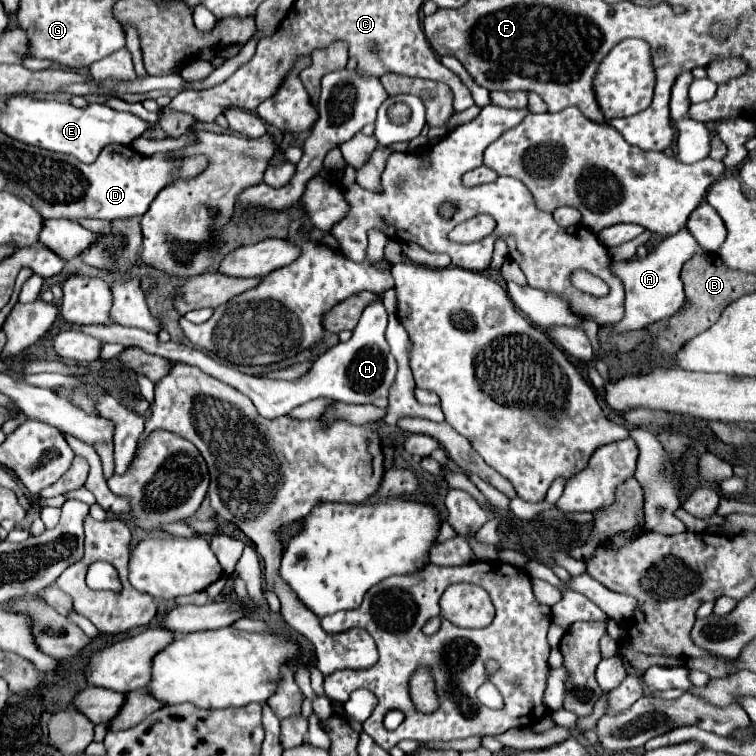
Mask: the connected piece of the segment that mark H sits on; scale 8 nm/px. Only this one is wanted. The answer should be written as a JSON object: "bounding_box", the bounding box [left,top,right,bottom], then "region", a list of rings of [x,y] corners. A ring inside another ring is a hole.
{"bounding_box":[52,302,396,420],"region":[[[372,302],[358,326],[354,328],[354,334],[348,342],[340,342],[336,346],[332,346],[328,352],[324,352],[314,364],[312,368],[302,376],[302,380],[268,380],[268,378],[256,378],[256,376],[248,376],[244,372],[240,372],[236,366],[230,366],[218,358],[212,358],[210,354],[204,354],[196,348],[188,348],[184,344],[176,344],[176,342],[160,342],[156,334],[150,334],[146,330],[140,328],[126,328],[126,326],[72,326],[68,322],[60,322],[56,324],[56,328],[52,328],[52,332],[60,332],[66,328],[76,328],[82,330],[84,334],[96,336],[104,342],[118,342],[122,346],[138,346],[144,352],[150,354],[158,354],[162,358],[168,358],[172,362],[184,362],[184,364],[194,364],[200,370],[208,372],[210,376],[234,386],[236,390],[240,390],[242,394],[246,394],[260,416],[274,420],[280,416],[290,414],[296,406],[306,404],[308,400],[316,400],[316,398],[328,398],[328,400],[336,400],[336,402],[346,402],[346,404],[374,404],[374,400],[378,398],[388,398],[390,386],[396,378],[396,360],[390,354],[388,342],[386,342],[386,326],[388,326],[388,314],[382,302]]]}

